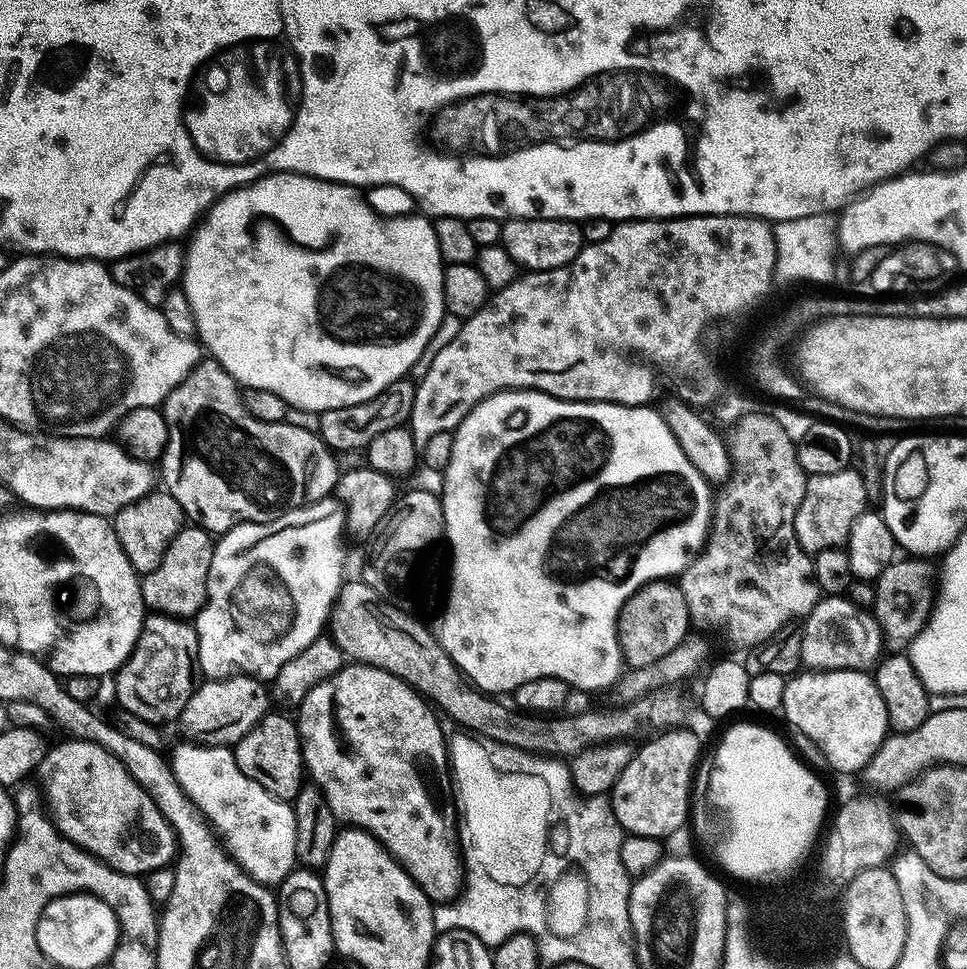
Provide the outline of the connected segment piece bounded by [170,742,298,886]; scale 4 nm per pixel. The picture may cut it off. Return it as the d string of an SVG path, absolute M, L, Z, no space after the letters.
M180 742L176 753L171 753L170 763L178 786L188 795L192 805L200 809L219 839L232 840L230 856L241 871L262 885L283 885L284 879L298 864L296 823L291 803L270 795L254 782L254 778L246 778L246 774L238 770L235 751L228 746L209 748Z

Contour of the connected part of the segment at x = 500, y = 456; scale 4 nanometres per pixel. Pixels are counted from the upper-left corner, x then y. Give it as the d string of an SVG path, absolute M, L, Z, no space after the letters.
M505 390L503 392L495 392L494 395L479 400L474 406L474 410L470 410L470 414L466 414L466 418L456 427L453 438L453 452L450 454L449 464L442 471L444 477L444 492L442 491L442 503L444 505L444 534L446 537L447 547L450 549L450 560L452 556L452 585L448 588L448 601L444 604L444 617L440 620L440 632L438 631L438 639L440 645L444 647L444 652L456 665L457 669L465 677L468 676L473 685L486 694L498 694L494 692L515 693L518 686L522 686L522 682L528 682L536 677L554 676L560 680L564 680L573 689L590 692L592 688L600 688L606 684L611 685L622 672L622 657L620 654L620 638L616 634L616 619L620 616L622 606L631 598L635 592L648 584L651 580L666 580L675 577L682 572L690 562L690 553L693 550L700 550L704 547L704 541L710 535L710 523L712 520L712 505L714 503L713 493L708 493L710 489L709 481L690 462L690 458L686 458L684 447L676 441L674 434L668 426L666 426L663 417L648 408L649 406L629 406L626 404L597 404L586 400L559 400L553 396L548 396L544 392L534 392L531 390Z

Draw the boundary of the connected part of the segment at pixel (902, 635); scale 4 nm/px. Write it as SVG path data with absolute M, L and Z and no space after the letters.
M911 559L902 560L886 565L882 574L876 577L876 600L870 609L871 615L876 617L880 627L883 647L892 654L903 653L911 645L913 638L924 628L930 611L930 596L927 596L928 588L924 585L924 568L920 565L923 563L913 562Z

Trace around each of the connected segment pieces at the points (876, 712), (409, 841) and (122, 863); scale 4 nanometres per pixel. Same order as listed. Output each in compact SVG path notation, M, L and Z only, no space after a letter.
M804 670L793 675L784 686L782 716L816 743L825 762L836 772L859 773L890 732L886 702L882 702L875 679L867 671Z
M348 662L340 671L333 674L330 680L323 680L321 684L314 686L314 690L310 690L310 694L306 694L306 698L299 704L298 712L300 712L298 727L300 729L300 742L304 750L304 767L311 783L319 788L320 793L326 798L326 802L337 821L366 831L375 840L380 841L381 846L411 874L412 881L428 895L429 900L433 902L455 901L461 895L466 884L464 857L458 839L458 805L454 799L454 785L448 763L446 735L444 736L443 730L440 729L440 724L436 721L437 713L430 707L429 701L415 688L405 684L404 681L399 680L397 676L386 670L374 668L371 664Z
M64 738L61 744L53 743L49 747L40 763L39 776L44 800L48 803L47 815L55 824L56 831L71 844L78 845L97 860L128 876L143 877L156 869L167 868L175 861L178 841L172 825L158 810L158 806L154 806L150 794L136 784L126 766L110 749L86 740Z

